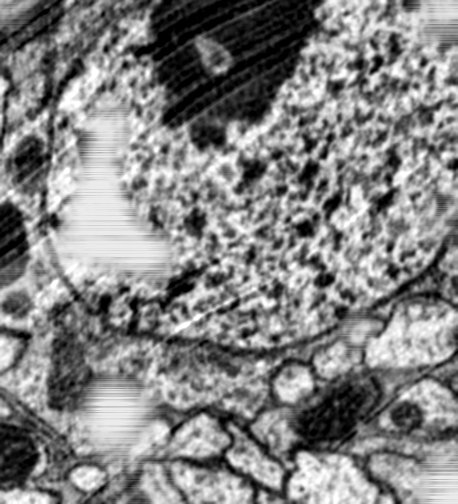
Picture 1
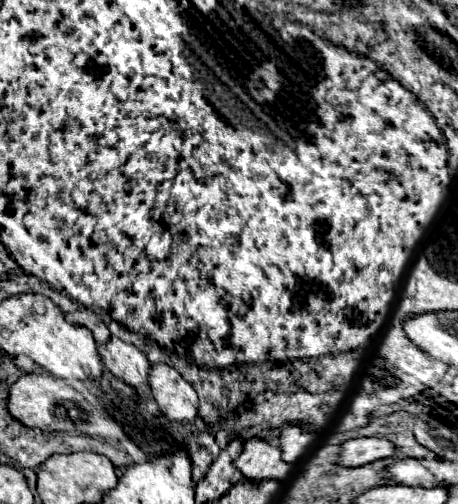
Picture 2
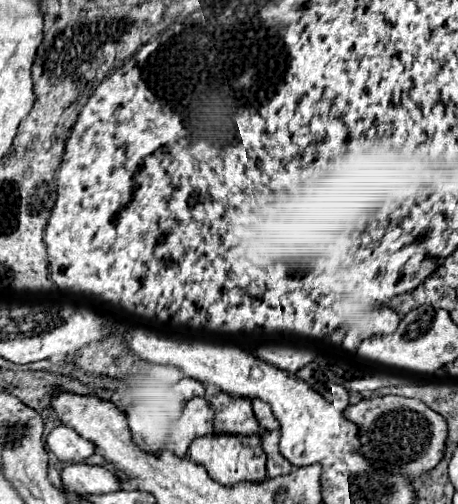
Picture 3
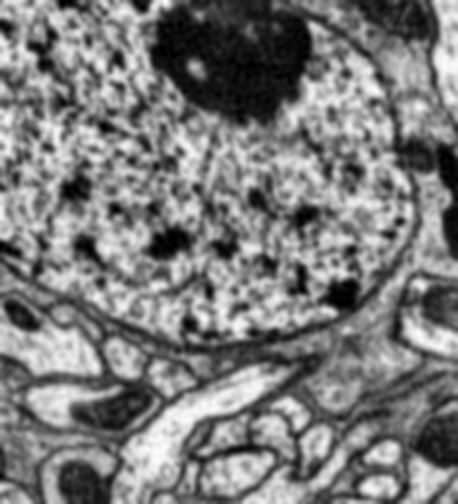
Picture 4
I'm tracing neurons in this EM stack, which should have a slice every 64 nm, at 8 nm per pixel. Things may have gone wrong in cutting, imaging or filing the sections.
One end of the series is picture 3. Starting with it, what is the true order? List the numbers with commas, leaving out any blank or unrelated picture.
3, 4, 2, 1

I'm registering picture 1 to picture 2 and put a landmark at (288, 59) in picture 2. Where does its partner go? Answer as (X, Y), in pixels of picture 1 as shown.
(183, 18)

